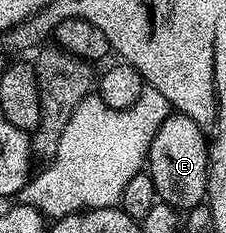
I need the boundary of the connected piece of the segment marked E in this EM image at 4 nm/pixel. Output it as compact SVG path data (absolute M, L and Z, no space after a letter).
M176 111L170 112L169 117L163 119L159 131L155 131L155 139L151 139L147 171L155 183L158 198L166 201L172 209L188 211L206 200L209 145L195 119Z

